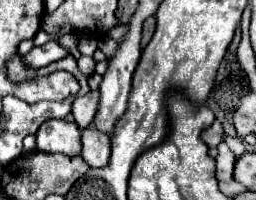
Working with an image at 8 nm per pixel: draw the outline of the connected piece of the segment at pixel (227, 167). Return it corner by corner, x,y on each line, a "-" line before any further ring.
223,141
219,145
219,155
217,155
217,179
219,181
231,181
233,179
233,169
235,169
235,157
231,153
231,149
227,147
227,143

